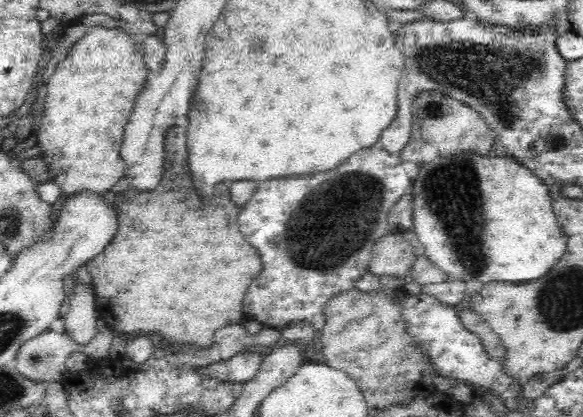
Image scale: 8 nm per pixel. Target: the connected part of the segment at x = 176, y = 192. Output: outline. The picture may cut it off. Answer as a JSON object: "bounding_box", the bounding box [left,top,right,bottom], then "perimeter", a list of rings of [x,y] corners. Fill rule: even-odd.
{"bounding_box":[86,126,262,347],"perimeter":[[[175,126],[169,131],[166,131],[165,138],[165,173],[163,174],[161,183],[151,191],[137,192],[129,191],[119,194],[111,203],[117,207],[119,211],[119,226],[117,226],[117,234],[115,234],[112,242],[108,244],[103,255],[90,260],[86,264],[87,270],[91,277],[93,277],[93,291],[96,296],[96,312],[97,316],[103,319],[107,327],[115,334],[120,336],[130,336],[133,334],[142,334],[153,332],[153,335],[160,336],[165,342],[170,342],[175,346],[181,344],[197,343],[202,347],[210,347],[213,344],[213,335],[223,326],[228,324],[242,324],[245,319],[243,312],[243,294],[247,292],[247,286],[251,284],[251,280],[255,280],[262,269],[261,254],[257,252],[257,248],[253,248],[245,236],[239,230],[237,224],[237,216],[239,216],[240,207],[237,208],[231,200],[223,200],[219,202],[219,186],[228,186],[228,184],[215,184],[215,192],[213,198],[209,202],[203,202],[199,198],[199,193],[195,189],[194,181],[192,180],[192,173],[189,168],[189,154],[186,144],[187,130],[183,127]]]}

